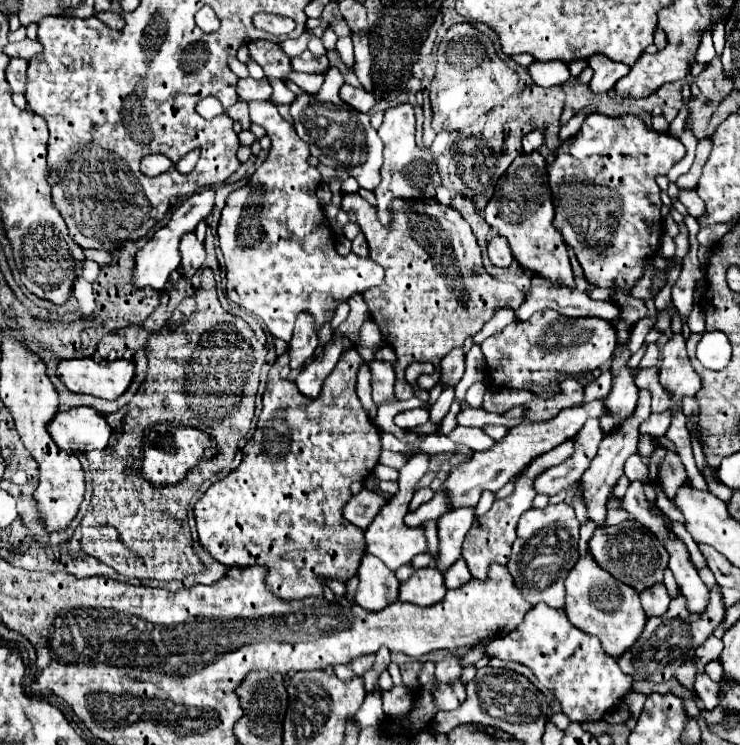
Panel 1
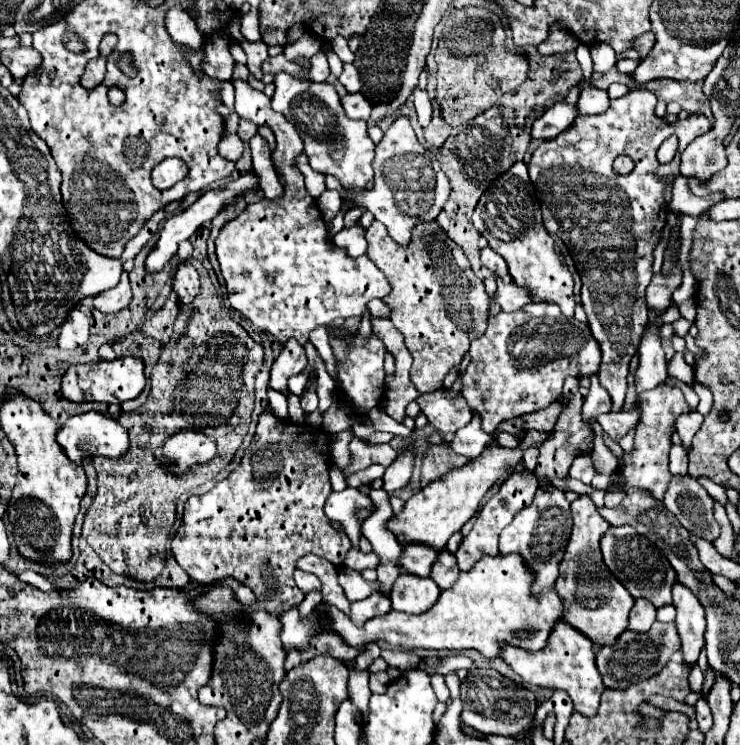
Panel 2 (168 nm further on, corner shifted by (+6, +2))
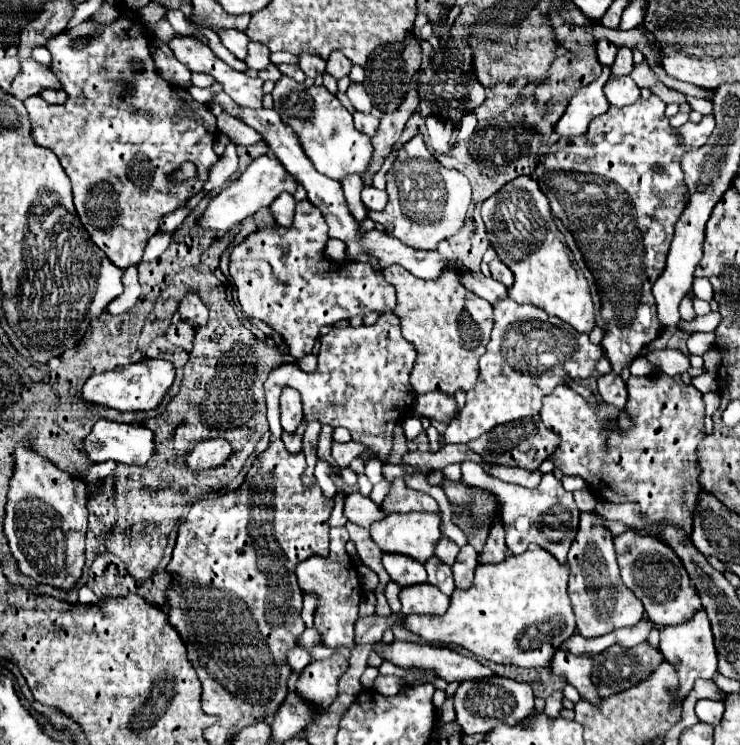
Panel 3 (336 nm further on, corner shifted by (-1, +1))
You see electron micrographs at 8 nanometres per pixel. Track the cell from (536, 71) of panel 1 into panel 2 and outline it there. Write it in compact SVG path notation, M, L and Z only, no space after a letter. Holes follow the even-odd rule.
M582 79L578 83L580 87L580 97L578 97L578 111L580 115L598 115L598 113L604 113L610 105L610 97L606 91L594 87L590 83L590 79Z

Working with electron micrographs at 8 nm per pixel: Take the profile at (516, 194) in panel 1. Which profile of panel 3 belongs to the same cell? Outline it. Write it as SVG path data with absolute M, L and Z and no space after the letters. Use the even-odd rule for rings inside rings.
M531 176L515 178L483 202L481 216L487 226L491 246L515 276L509 298L517 304L533 304L551 316L559 316L575 330L589 334L595 328L589 284L583 272L573 268L563 236L553 222L549 200L539 190L539 184Z

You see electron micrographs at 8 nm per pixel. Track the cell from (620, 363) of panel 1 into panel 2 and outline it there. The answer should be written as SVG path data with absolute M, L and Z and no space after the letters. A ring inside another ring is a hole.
M636 89L620 99L612 99L606 113L578 117L576 123L568 127L568 131L562 131L552 141L540 143L528 163L530 179L538 187L536 197L542 207L544 227L548 229L550 235L558 235L566 243L582 277L582 305L588 315L588 325L592 329L592 335L602 349L598 379L600 385L612 397L612 411L620 411L624 407L624 399L628 391L628 363L638 351L644 327L648 323L648 305L644 299L644 291L652 279L652 251L658 245L658 239L666 225L664 185L660 179L664 175L672 175L672 177L678 175L678 165L680 165L680 153L676 153L672 163L660 165L656 161L656 151L662 145L662 141L668 139L670 135L678 137L680 141L678 151L684 151L684 147L690 141L710 131L710 123L704 115L696 113L684 121L666 123L664 119L658 119L654 115L654 105L656 105L656 97L646 89ZM618 153L626 153L634 161L634 171L624 177L618 177L612 171L612 163L618 157Z

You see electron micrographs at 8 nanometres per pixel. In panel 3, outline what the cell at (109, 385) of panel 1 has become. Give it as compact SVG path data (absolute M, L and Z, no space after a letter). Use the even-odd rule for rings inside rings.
M145 358L137 364L125 366L121 370L111 370L111 372L91 376L83 386L83 398L87 402L103 404L107 408L115 408L115 410L121 410L121 412L127 412L127 410L147 412L147 410L157 408L163 402L173 380L175 380L175 366L171 362Z

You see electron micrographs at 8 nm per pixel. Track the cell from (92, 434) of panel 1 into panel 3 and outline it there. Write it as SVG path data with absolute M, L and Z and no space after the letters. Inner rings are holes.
M99 420L89 436L83 440L85 452L93 462L121 462L121 464L147 464L151 456L157 452L153 432L145 426L135 426L135 424L117 424L109 420Z

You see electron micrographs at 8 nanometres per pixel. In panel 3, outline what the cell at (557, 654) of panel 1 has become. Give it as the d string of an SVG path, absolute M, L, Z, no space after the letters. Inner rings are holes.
M559 650L555 652L555 658L553 658L553 664L551 664L551 670L555 674L563 674L567 678L569 684L573 684L581 698L591 702L591 704L599 704L599 696L597 696L597 690L595 690L595 684L591 682L591 656L573 656L565 650Z

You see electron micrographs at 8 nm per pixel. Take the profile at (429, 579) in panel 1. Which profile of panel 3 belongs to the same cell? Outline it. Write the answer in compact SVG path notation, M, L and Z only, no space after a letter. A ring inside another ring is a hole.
M415 584L411 588L403 588L399 592L399 600L403 604L403 614L443 614L449 608L449 596L439 592L439 588L431 584Z

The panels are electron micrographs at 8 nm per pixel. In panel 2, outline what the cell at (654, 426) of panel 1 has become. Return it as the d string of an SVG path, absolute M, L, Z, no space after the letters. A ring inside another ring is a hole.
M660 385L652 391L646 391L640 395L640 407L642 407L642 419L636 425L636 441L634 451L624 453L624 469L620 475L626 479L624 489L628 487L640 487L644 491L650 491L656 499L664 497L664 491L670 483L672 473L668 471L668 451L670 451L670 435L674 431L674 421L680 413L688 411L688 405L684 401L684 395L680 389L672 389L666 385Z

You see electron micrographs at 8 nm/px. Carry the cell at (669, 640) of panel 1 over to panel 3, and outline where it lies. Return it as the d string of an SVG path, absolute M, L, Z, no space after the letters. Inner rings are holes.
M649 642L631 650L611 646L607 652L593 656L591 680L595 680L599 696L611 696L639 684L663 662L663 654L653 650Z

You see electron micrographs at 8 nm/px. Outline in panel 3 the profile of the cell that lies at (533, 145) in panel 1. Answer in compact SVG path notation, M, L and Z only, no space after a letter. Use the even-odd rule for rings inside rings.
M602 65L601 78L597 78L589 86L583 86L571 98L565 114L561 116L555 128L559 136L567 136L567 138L581 136L583 132L587 132L587 126L595 116L605 114L609 110L609 102L603 94L603 84L607 82L607 76L610 76L610 73L610 68Z

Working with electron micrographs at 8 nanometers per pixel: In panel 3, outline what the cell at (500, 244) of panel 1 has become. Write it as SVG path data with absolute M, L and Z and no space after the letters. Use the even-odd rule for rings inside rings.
M495 258L495 260L489 264L489 268L491 268L491 276L493 276L495 280L499 280L501 284L505 284L505 288L511 288L511 284L513 284L511 270L509 270L499 258Z

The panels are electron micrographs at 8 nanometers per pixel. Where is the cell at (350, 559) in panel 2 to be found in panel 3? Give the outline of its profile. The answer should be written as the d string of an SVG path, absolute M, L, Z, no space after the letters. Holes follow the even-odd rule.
M383 554L383 566L389 574L389 578L399 584L401 588L413 586L413 584L423 584L427 580L427 572L421 562L411 560L409 556L399 556L399 554Z

